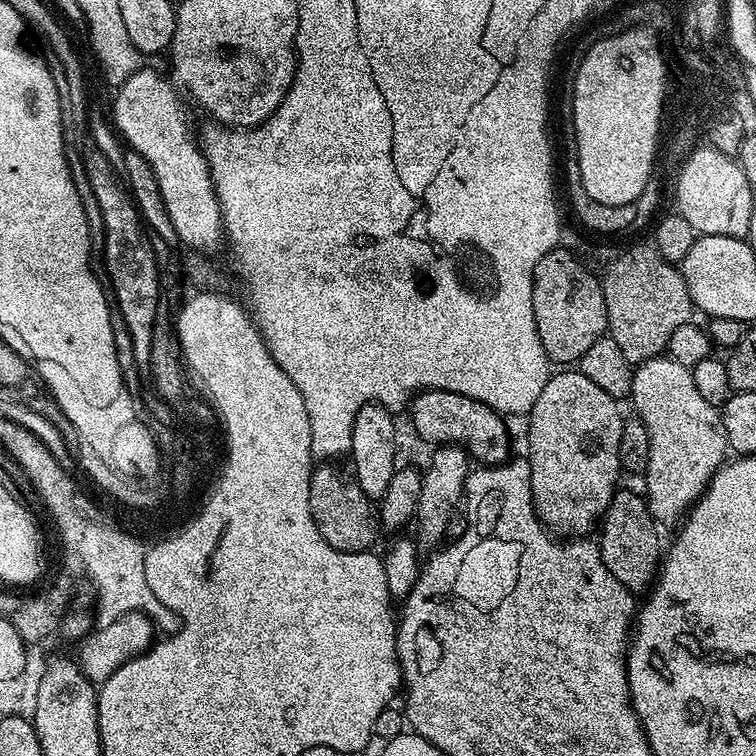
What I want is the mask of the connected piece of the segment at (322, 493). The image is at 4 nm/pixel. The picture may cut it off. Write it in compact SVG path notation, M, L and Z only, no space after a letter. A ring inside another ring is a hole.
M324 462L321 466L313 467L312 477L308 483L308 509L314 518L314 526L318 526L318 534L322 534L322 538L326 538L326 542L330 546L334 546L334 550L339 552L366 552L373 547L372 543L376 540L376 532L378 533L378 524L374 519L374 504L366 494L362 492L359 486L349 477L343 476L336 468L331 468L331 463Z

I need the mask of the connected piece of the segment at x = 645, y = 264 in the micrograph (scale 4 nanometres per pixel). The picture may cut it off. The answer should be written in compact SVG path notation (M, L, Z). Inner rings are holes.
M654 246L621 251L603 273L602 287L608 319L607 335L618 342L622 354L626 354L634 366L661 355L674 330L693 319L694 305L683 271L662 258Z

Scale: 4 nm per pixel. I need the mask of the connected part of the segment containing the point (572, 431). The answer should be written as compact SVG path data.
M556 370L549 375L538 402L534 402L528 420L528 481L532 487L531 507L541 524L560 538L584 538L597 527L598 521L618 491L616 479L622 476L620 443L625 413L620 413L617 397L606 394L579 370Z

